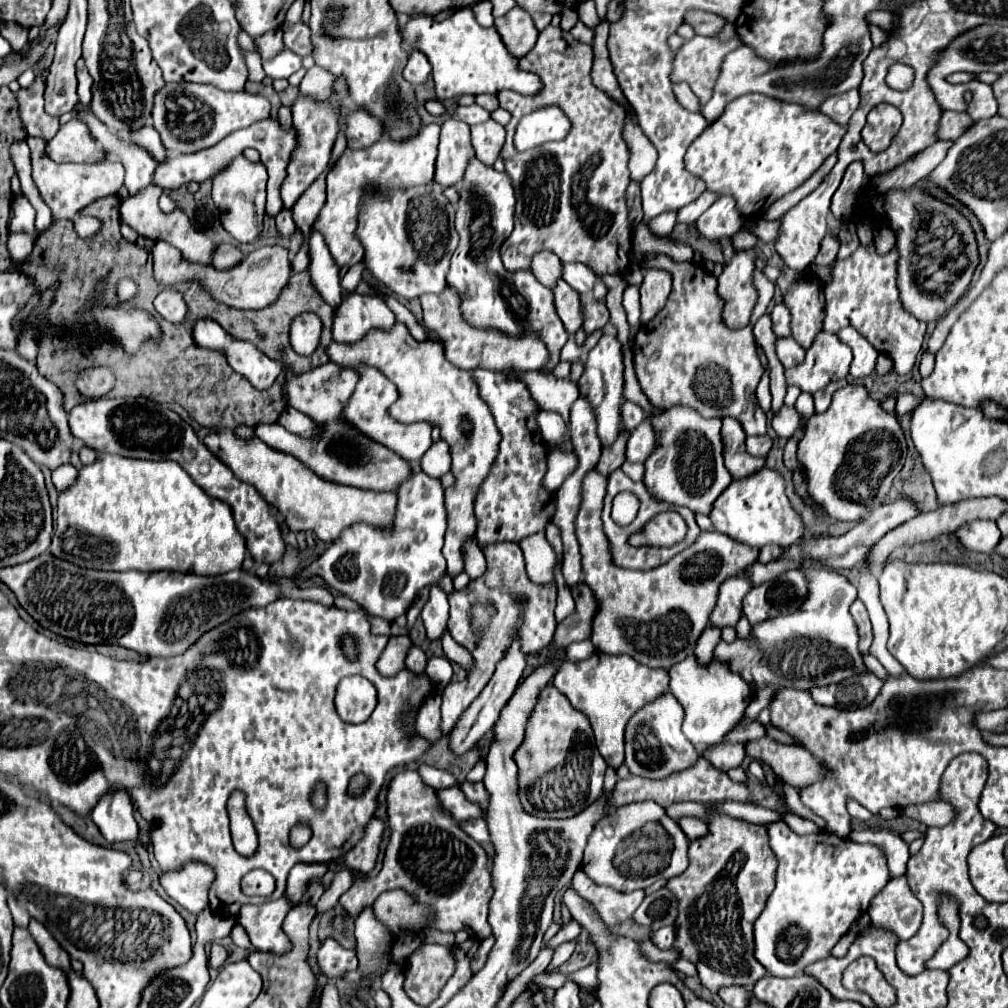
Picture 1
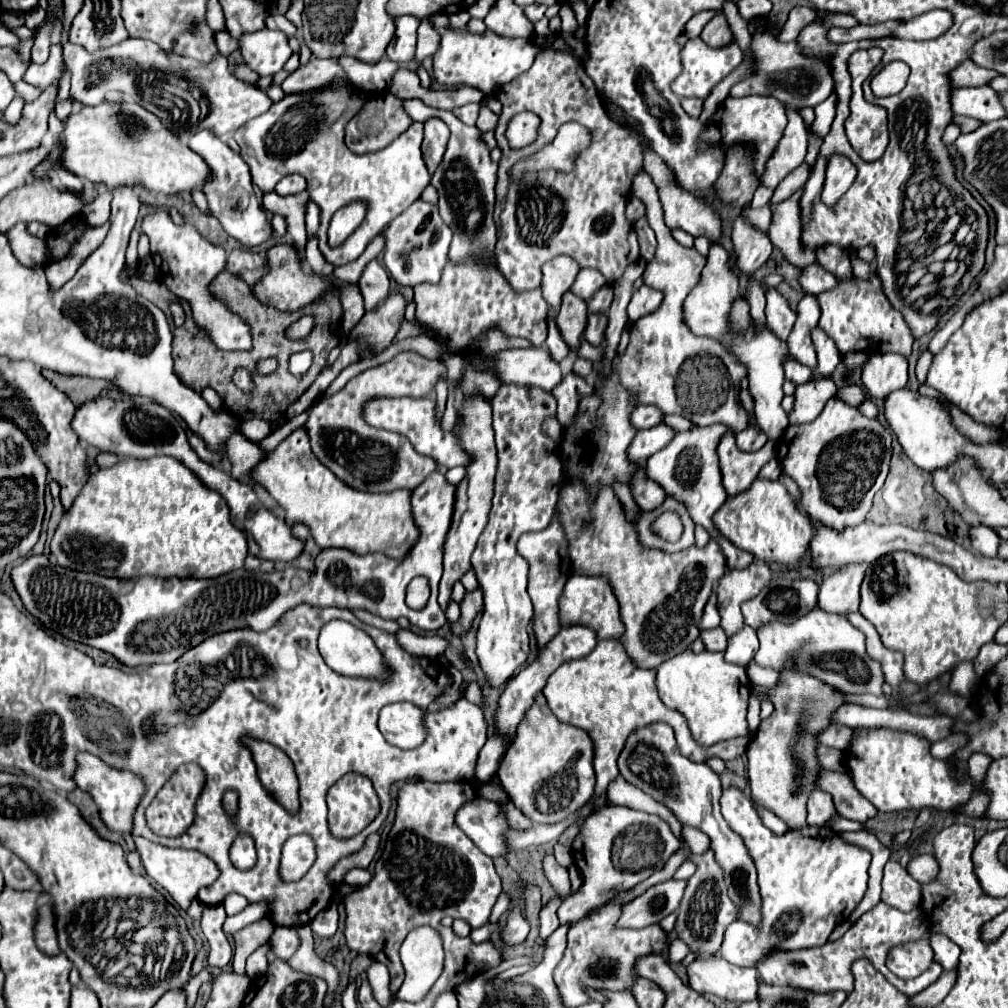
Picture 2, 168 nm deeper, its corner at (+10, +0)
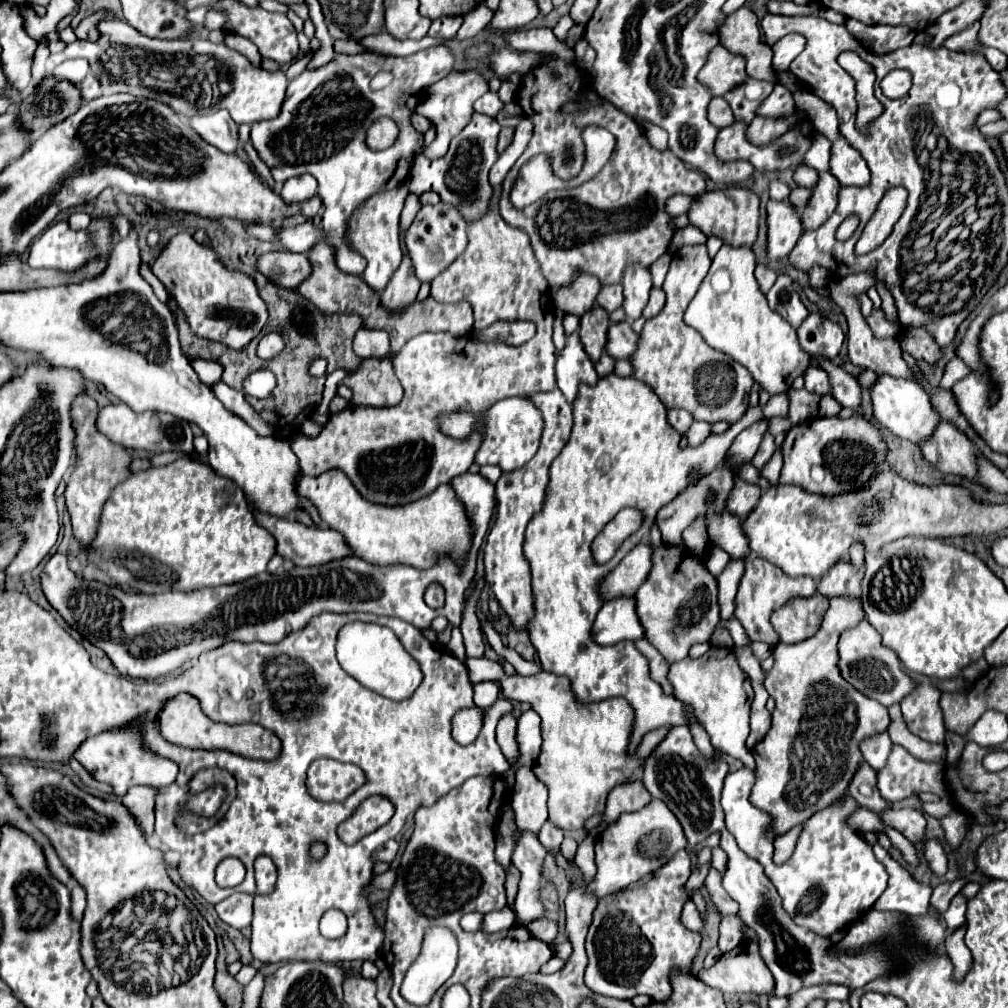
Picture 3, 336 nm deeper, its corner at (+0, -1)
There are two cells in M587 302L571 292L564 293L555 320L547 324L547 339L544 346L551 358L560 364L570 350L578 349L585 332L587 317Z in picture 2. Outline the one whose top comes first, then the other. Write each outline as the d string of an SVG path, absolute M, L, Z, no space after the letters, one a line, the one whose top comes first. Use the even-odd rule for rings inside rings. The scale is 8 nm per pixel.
M571 292L564 293L555 315L555 323L562 340L572 352L581 344L588 314L586 301Z
M553 320L551 324L547 324L547 329L547 339L544 346L546 346L547 351L549 351L551 358L560 364L560 361L568 356L571 349L569 349L565 342L562 340L562 336L560 336L559 329L556 326L555 320Z

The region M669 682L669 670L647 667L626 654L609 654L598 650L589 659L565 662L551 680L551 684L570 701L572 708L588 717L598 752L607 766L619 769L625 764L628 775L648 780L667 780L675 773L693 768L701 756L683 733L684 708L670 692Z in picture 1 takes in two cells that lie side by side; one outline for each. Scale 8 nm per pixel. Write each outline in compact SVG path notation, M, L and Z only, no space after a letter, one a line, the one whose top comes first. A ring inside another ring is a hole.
M598 650L589 659L565 662L551 680L551 684L570 701L572 708L588 717L598 752L612 769L619 769L625 761L627 723L644 706L669 693L669 682L669 670L647 667L626 654Z
M671 692L664 693L651 704L637 711L625 729L625 761L628 775L648 778L648 780L667 780L667 777L693 768L700 760L699 750L683 733L684 708Z

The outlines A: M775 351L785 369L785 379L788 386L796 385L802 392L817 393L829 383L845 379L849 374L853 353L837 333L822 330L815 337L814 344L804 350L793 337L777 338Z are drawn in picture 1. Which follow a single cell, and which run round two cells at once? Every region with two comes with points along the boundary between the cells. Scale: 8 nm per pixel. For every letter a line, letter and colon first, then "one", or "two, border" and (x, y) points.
A: two, border (806, 350), (801, 363), (785, 369)

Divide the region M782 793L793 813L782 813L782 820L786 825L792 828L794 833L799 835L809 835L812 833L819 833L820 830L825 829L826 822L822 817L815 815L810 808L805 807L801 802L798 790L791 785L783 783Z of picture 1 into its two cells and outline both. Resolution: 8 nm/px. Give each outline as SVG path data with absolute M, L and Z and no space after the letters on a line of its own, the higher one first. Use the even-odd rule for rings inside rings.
M783 783L782 793L784 793L784 798L787 805L794 811L795 814L816 823L821 830L825 829L825 820L822 817L815 815L810 808L805 807L805 805L801 802L801 797L799 796L800 794L798 790L794 789L787 783Z
M782 813L781 814L782 820L786 825L792 828L794 833L799 835L809 835L812 833L819 833L820 828L819 826L808 820L807 818L803 818L797 814L793 813Z

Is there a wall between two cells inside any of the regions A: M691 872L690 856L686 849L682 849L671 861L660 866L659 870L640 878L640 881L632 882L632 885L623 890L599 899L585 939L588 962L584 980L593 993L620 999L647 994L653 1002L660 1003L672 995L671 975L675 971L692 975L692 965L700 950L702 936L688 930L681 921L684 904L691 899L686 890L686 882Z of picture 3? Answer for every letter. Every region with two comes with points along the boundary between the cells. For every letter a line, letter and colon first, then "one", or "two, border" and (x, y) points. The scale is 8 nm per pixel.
A: one

